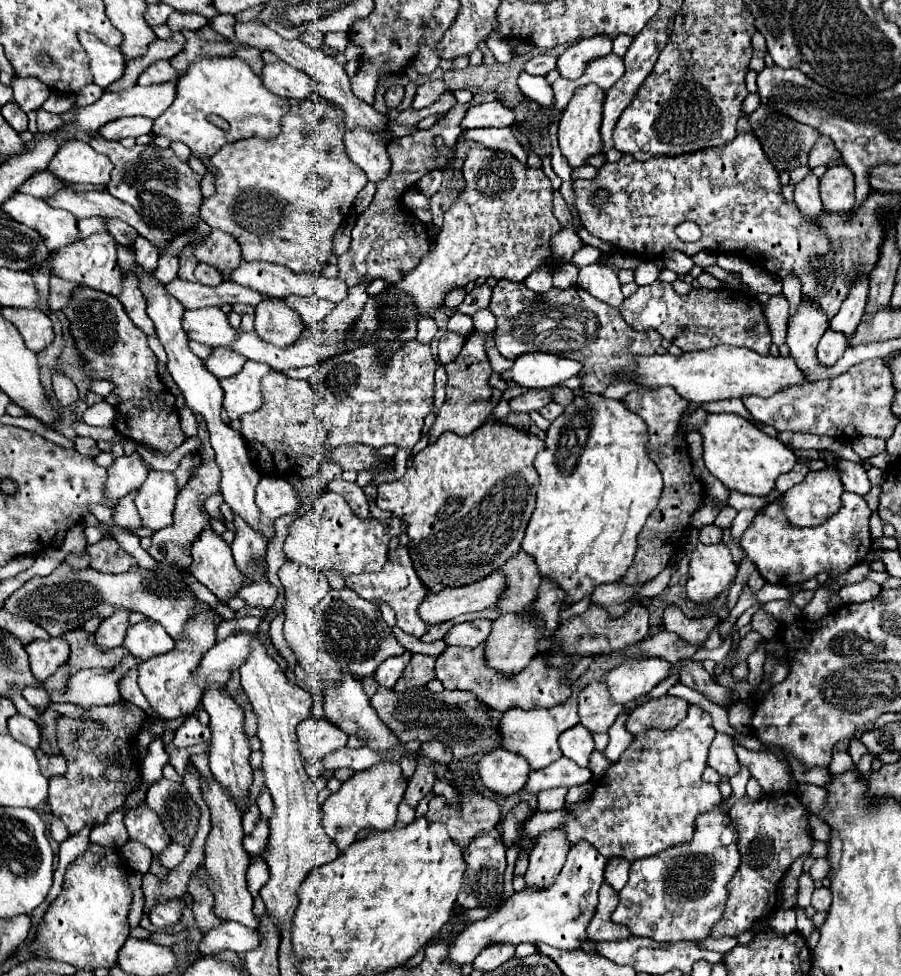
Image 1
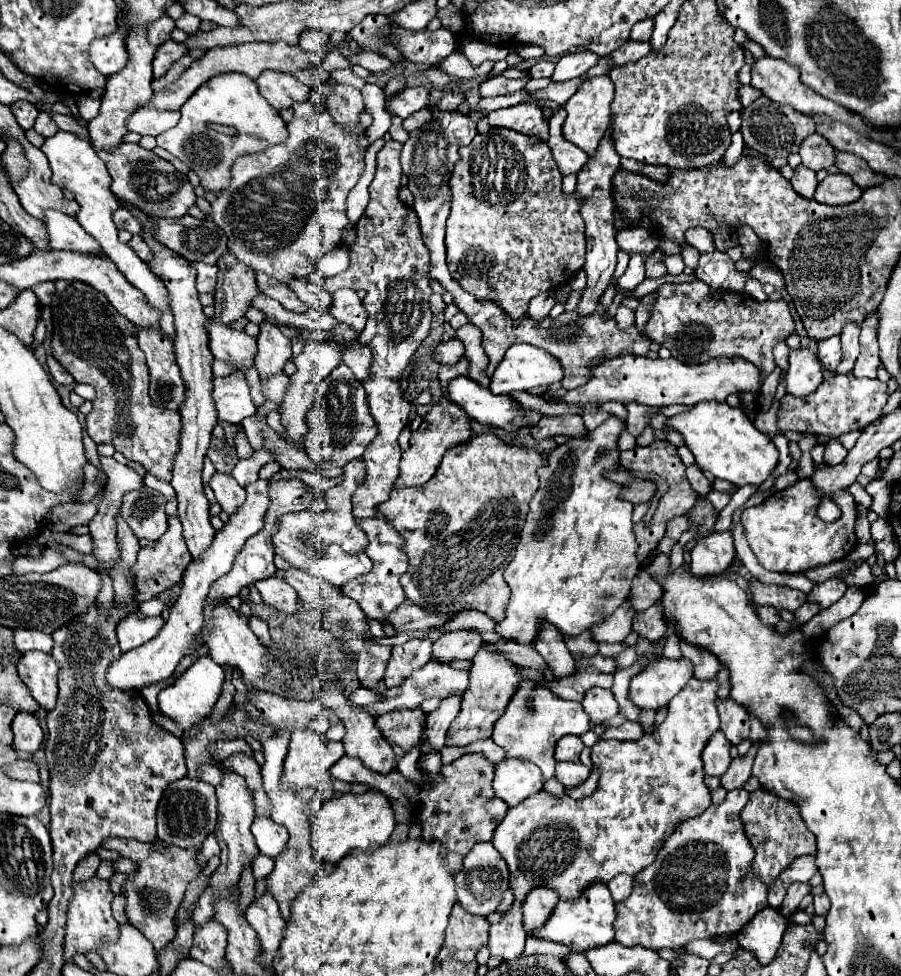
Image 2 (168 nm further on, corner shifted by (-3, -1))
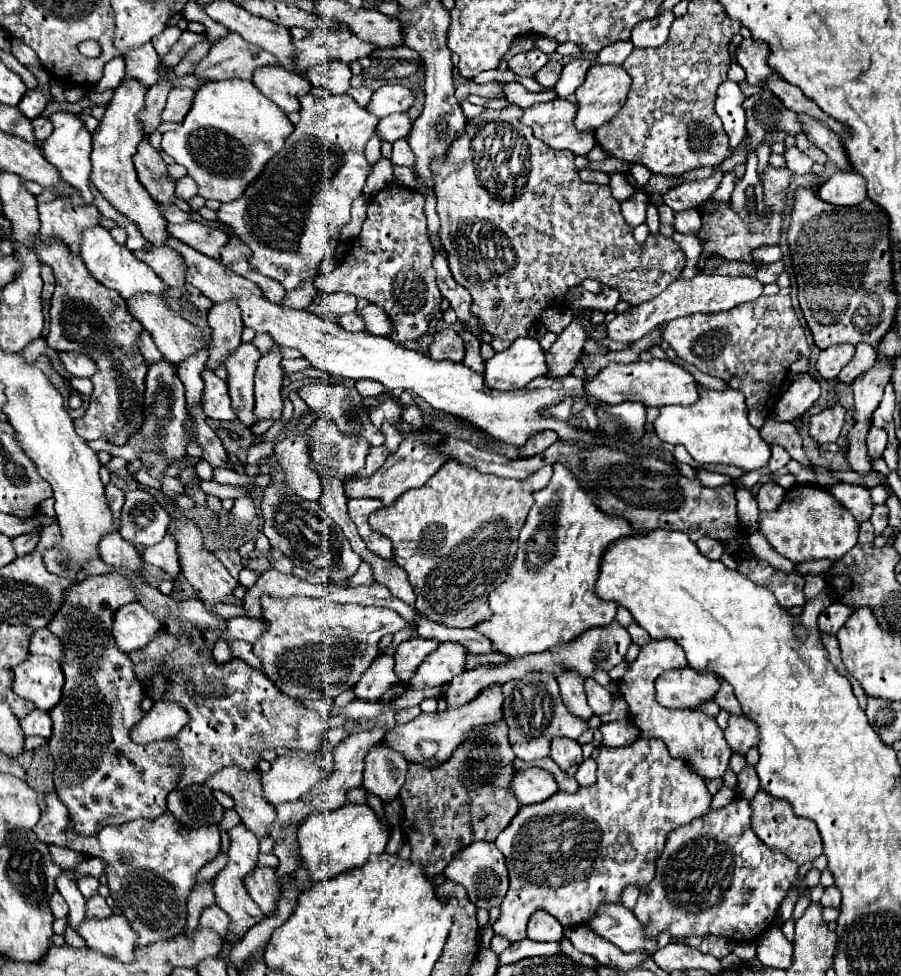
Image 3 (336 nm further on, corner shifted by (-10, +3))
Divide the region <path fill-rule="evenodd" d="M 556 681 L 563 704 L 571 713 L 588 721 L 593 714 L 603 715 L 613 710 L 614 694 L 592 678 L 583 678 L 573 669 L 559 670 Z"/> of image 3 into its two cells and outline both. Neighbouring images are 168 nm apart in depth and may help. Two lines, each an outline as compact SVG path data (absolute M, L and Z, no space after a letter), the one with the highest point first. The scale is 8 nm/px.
M563 669L557 673L556 681L559 683L559 689L561 689L560 695L563 704L567 709L570 709L571 713L588 721L594 713L589 707L585 695L586 678L580 676L580 673L573 669Z
M586 678L585 681L585 695L587 703L594 714L603 715L613 710L614 694L611 694L606 687L598 683L598 680Z

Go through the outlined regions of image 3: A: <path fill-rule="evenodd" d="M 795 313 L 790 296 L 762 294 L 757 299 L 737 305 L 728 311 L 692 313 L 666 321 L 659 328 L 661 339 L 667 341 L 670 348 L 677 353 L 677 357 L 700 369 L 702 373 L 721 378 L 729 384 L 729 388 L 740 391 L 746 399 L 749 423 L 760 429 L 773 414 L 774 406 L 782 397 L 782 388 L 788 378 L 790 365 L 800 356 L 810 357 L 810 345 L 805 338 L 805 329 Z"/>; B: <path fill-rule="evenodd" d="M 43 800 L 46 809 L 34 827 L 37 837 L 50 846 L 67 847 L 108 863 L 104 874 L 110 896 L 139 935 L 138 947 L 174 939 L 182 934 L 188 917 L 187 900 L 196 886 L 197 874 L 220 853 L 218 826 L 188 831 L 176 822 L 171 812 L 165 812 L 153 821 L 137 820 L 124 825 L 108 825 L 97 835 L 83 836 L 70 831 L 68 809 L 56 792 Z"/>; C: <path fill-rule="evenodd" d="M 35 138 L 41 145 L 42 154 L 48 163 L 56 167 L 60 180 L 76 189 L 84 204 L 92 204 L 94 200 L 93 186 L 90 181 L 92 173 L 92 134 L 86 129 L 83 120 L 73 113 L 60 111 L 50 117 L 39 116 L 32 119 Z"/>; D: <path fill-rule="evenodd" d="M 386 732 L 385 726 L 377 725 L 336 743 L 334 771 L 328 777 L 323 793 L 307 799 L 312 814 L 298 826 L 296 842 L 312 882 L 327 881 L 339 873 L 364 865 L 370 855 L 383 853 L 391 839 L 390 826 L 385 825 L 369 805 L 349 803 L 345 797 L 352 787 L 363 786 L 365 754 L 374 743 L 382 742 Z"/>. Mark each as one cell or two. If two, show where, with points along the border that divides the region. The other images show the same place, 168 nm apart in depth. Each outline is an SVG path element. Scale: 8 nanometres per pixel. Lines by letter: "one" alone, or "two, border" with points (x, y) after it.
A: one
B: one
C: two, border (48, 117), (53, 128), (41, 144)
D: two, border (346, 802), (333, 810), (312, 814)

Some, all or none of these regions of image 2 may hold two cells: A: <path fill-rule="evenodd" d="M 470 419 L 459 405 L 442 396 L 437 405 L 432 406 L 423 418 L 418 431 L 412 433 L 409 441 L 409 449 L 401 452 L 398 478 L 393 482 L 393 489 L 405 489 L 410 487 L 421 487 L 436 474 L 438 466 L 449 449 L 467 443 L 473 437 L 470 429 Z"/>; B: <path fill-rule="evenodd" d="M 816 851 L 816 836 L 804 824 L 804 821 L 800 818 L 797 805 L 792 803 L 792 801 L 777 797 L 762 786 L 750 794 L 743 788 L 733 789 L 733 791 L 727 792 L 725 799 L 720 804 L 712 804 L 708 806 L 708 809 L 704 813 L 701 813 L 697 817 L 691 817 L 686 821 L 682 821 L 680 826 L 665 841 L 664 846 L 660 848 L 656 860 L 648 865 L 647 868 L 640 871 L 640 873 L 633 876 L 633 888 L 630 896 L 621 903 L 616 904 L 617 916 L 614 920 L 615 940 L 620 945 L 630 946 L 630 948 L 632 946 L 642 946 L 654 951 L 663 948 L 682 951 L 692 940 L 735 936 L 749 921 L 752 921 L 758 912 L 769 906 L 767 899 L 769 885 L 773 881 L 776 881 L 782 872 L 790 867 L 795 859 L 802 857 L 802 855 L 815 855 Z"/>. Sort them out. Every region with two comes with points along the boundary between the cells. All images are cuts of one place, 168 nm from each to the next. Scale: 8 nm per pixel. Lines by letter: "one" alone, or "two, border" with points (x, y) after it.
A: one
B: two, border (749, 794), (740, 812), (745, 836), (755, 850), (749, 871), (768, 886)

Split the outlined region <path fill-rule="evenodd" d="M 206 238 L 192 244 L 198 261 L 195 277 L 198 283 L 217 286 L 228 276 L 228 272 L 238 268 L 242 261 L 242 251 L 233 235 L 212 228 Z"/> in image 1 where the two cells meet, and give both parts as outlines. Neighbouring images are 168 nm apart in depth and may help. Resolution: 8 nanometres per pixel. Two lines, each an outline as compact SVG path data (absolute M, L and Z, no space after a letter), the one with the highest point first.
M212 228L210 233L206 238L192 244L194 254L198 262L217 268L225 278L242 261L241 247L228 232Z
M198 262L195 268L195 277L198 283L207 286L217 286L223 281L222 274L218 272L217 268L212 267L210 264Z

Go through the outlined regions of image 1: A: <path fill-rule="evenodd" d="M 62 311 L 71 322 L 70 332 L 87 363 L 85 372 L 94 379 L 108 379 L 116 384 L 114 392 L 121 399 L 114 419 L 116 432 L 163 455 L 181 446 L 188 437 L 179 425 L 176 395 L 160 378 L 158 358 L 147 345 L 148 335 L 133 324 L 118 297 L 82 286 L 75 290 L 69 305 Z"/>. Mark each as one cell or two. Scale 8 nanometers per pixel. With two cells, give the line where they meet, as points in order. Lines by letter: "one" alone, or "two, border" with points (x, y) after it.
A: one

